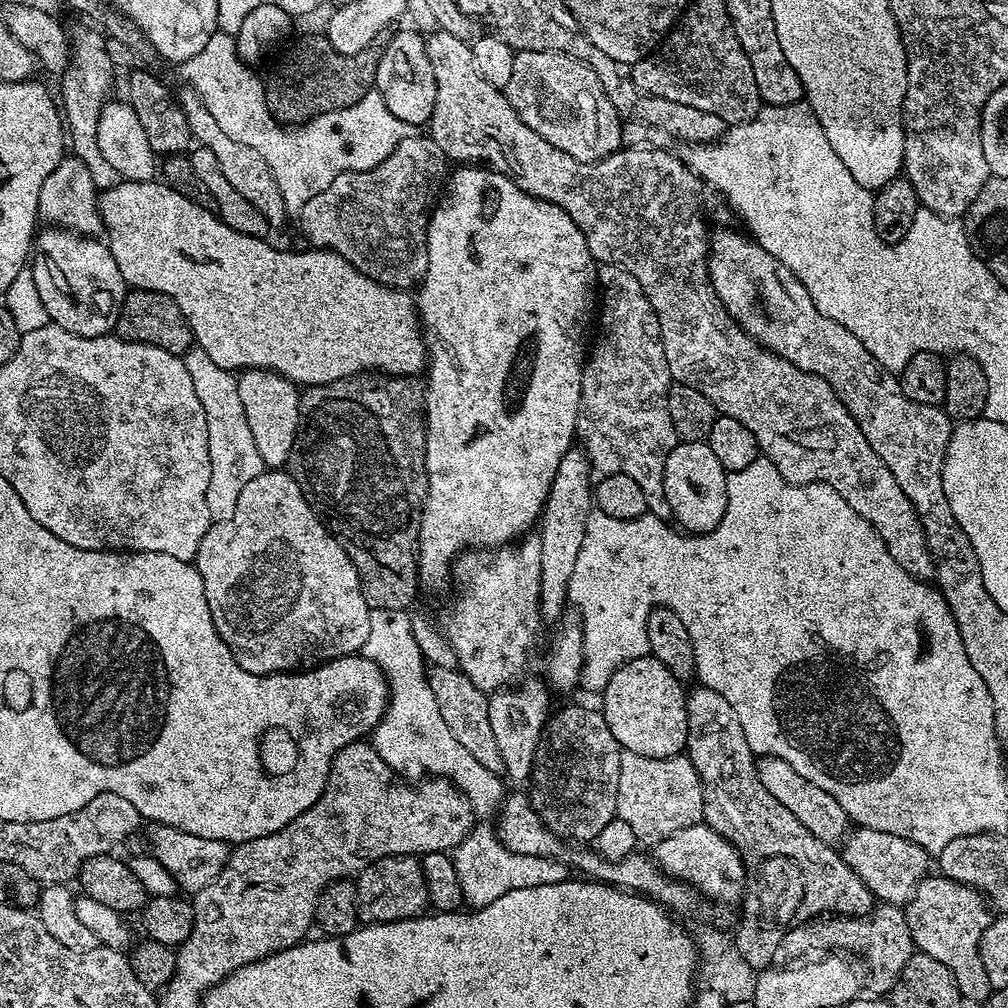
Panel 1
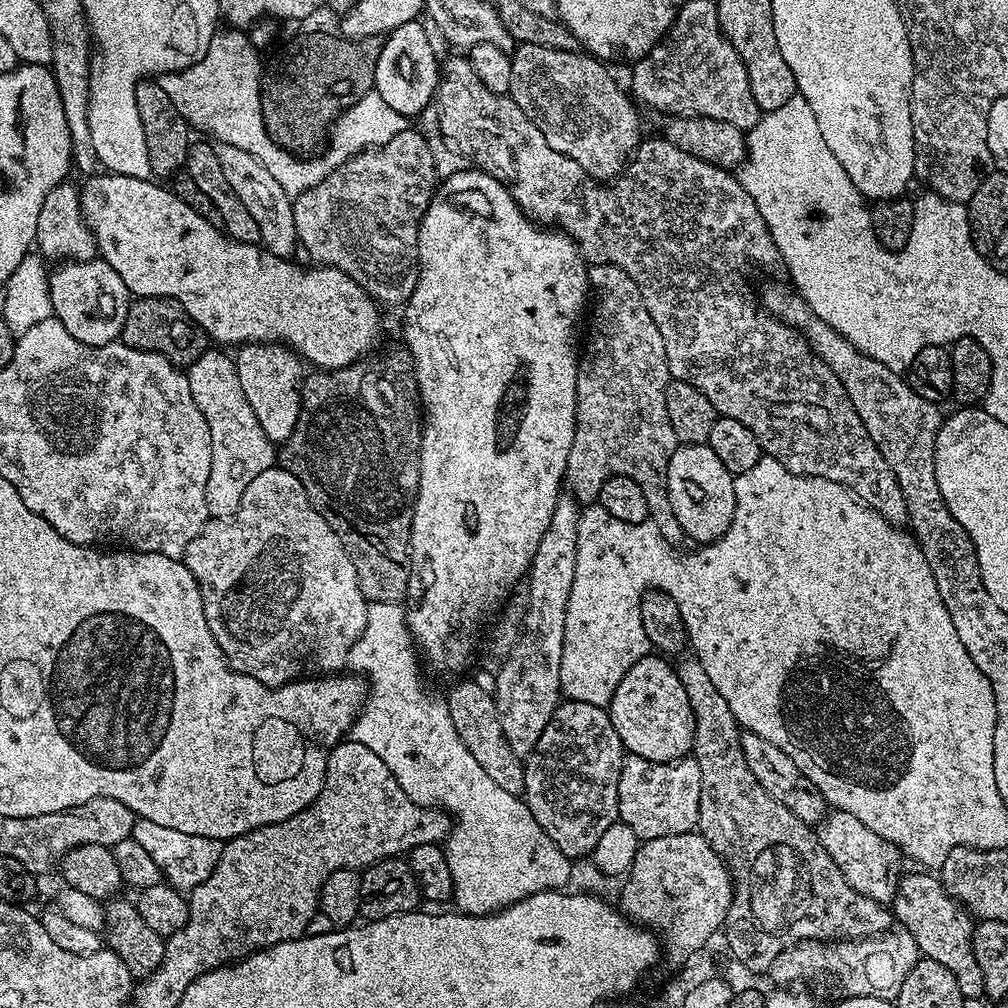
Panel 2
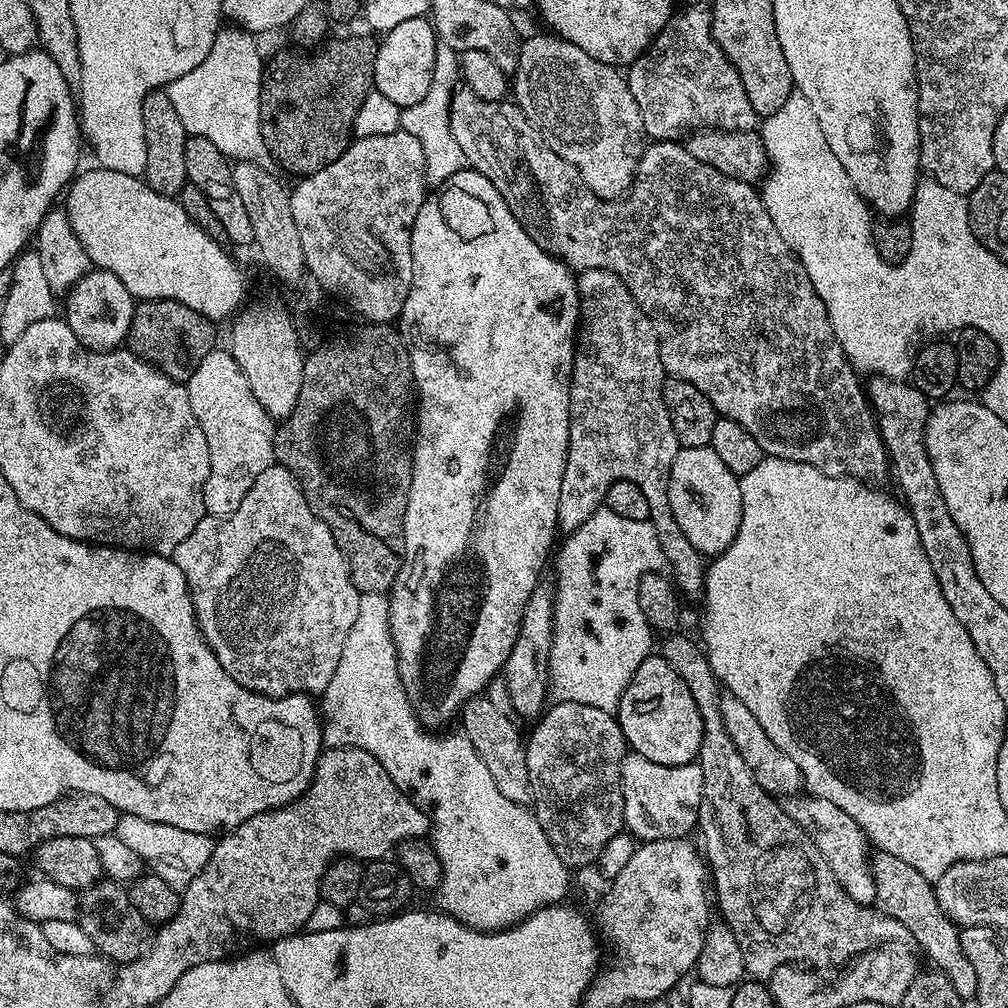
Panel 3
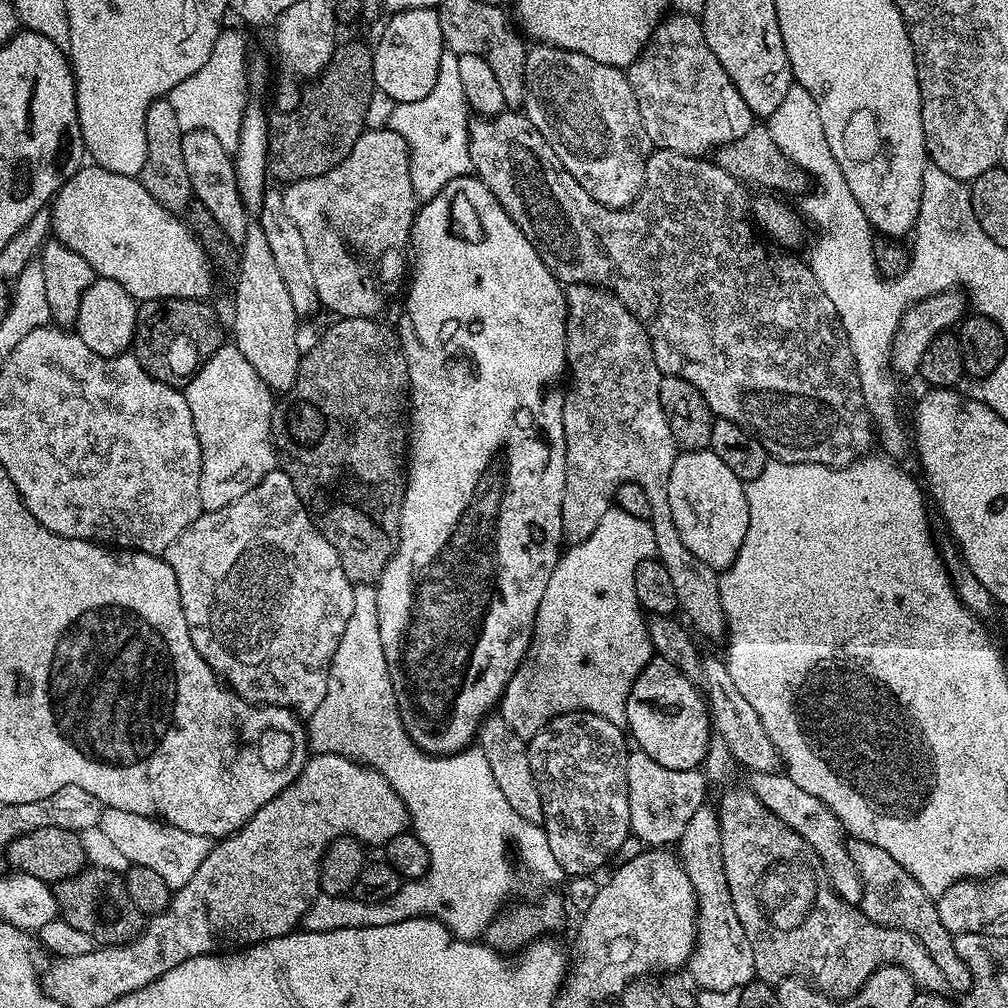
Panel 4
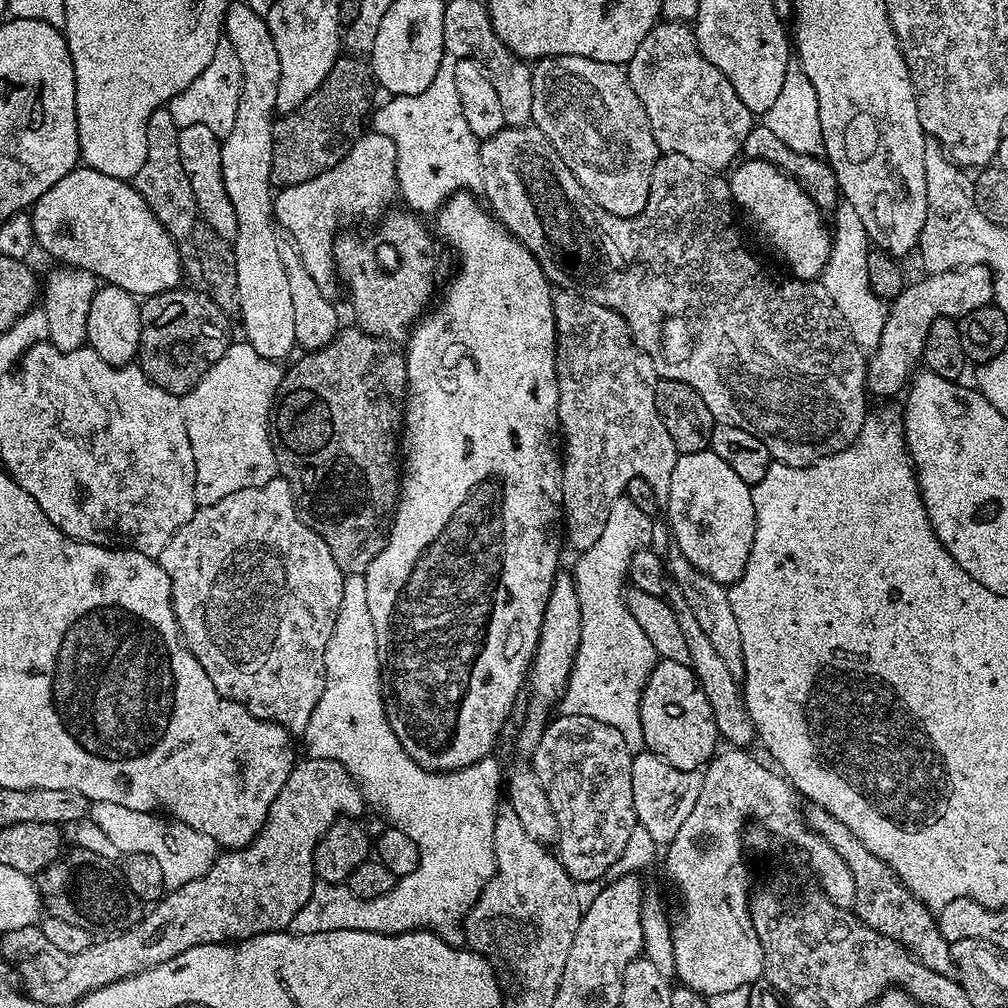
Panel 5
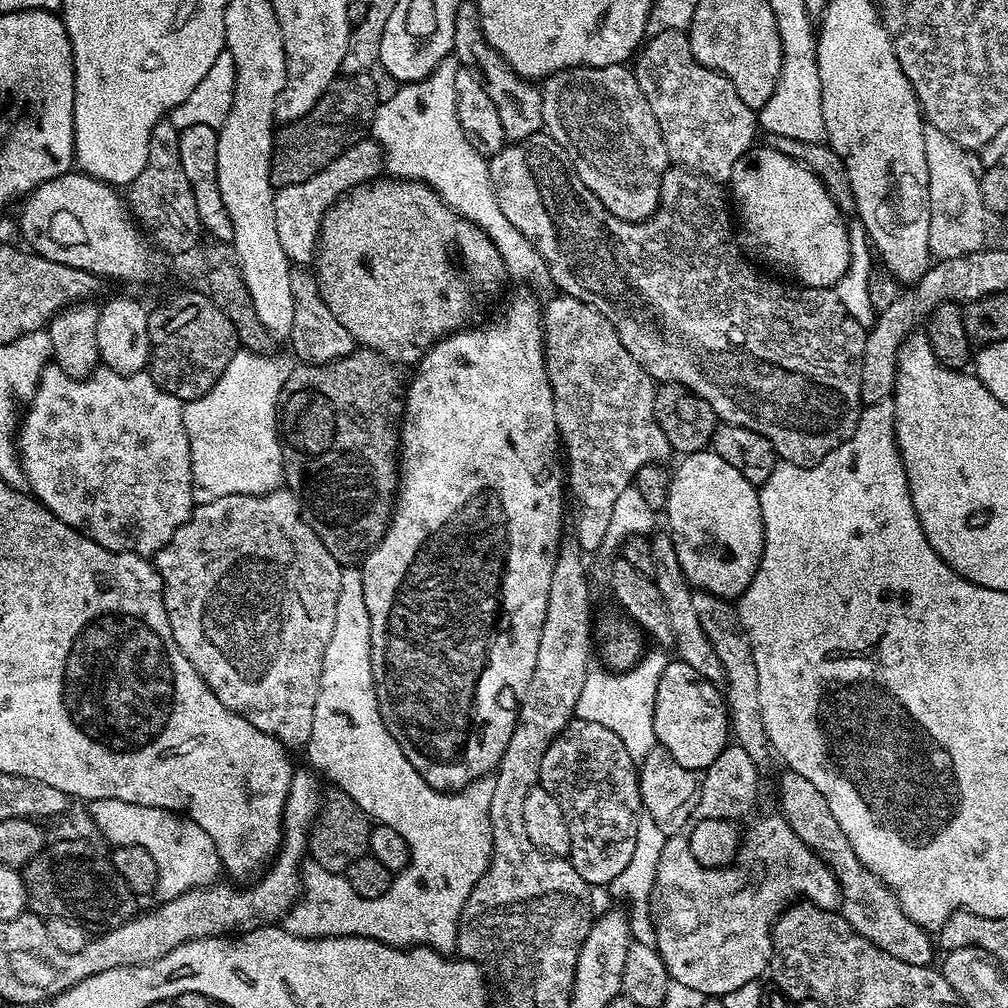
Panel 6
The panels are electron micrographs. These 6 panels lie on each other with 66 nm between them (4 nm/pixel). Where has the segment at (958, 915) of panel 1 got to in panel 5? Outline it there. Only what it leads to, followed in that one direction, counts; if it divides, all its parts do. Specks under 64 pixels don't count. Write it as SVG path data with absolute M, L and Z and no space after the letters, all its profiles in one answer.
M808 802L803 805L802 815L809 831L830 842L834 854L838 854L838 858L842 858L842 862L846 862L849 867L856 891L851 911L855 912L861 924L870 926L870 930L901 944L910 955L922 962L922 966L934 970L934 974L955 977L952 949L948 940L942 938L942 934L936 929L933 909L908 891L907 886L897 878L894 869L886 866L886 862L882 862L882 858L878 858L876 854L870 854L858 834L854 834L850 826L838 822L834 814L830 814L822 806Z

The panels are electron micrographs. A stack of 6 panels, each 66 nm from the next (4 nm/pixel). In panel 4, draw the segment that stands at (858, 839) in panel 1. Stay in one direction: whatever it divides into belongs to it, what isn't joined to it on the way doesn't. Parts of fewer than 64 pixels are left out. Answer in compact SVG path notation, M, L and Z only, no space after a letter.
M777 771L760 773L751 777L750 787L752 793L762 801L771 812L782 822L786 822L800 837L810 840L815 852L822 858L824 868L832 877L832 888L847 904L859 905L864 893L862 878L858 878L858 870L850 858L848 840L840 819L834 815L822 801L814 798L814 794L806 794L802 786L793 782L787 774Z

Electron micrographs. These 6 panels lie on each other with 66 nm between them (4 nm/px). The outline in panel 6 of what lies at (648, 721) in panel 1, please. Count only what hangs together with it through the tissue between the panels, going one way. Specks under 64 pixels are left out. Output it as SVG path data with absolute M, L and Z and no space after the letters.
M679 658L669 659L658 682L657 696L654 698L653 724L657 745L670 753L674 762L678 762L678 766L707 770L714 758L718 758L718 754L722 754L722 750L730 743L728 707L725 705L721 689Z

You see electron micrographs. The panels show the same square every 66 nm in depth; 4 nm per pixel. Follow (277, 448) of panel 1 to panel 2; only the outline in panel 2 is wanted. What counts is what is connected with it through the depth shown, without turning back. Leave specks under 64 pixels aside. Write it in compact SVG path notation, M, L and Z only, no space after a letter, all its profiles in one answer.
M275 342L245 344L235 353L238 382L242 382L242 394L262 426L262 434L280 446L290 438L300 413L300 394L304 391L305 365L291 348Z

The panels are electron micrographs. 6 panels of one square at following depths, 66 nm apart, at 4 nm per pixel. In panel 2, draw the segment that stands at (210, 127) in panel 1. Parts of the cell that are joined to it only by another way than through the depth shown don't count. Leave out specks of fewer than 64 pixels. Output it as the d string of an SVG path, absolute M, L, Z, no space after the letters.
M221 143L215 145L215 150L218 163L222 165L222 175L226 177L226 182L230 182L230 190L238 194L242 206L246 206L247 212L258 226L262 247L275 256L295 257L298 241L292 209L293 197L288 196L282 186L278 186L274 174L270 174L270 170L266 170L266 166L258 158L254 158L254 154L246 154L246 150L238 150L238 146Z

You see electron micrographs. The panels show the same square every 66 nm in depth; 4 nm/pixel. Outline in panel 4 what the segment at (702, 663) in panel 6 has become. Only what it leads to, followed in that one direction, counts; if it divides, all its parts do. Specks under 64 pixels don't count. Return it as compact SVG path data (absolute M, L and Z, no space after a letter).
M708 655L703 659L703 674L700 679L705 699L708 702L709 716L715 735L724 743L732 754L733 761L750 769L751 773L777 771L782 764L776 747L770 742L762 720L750 702L740 693L738 686L731 680L727 663Z

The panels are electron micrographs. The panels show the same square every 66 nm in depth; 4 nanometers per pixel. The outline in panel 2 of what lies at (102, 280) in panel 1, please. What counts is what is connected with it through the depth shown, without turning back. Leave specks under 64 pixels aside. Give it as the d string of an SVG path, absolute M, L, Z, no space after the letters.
M99 258L64 262L51 269L48 285L53 317L62 322L78 342L86 342L86 346L106 346L120 340L130 293L114 266Z

